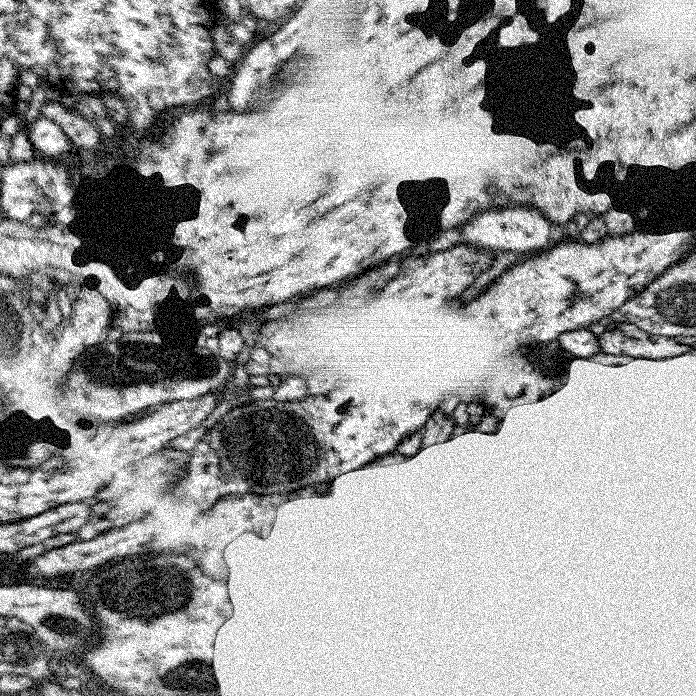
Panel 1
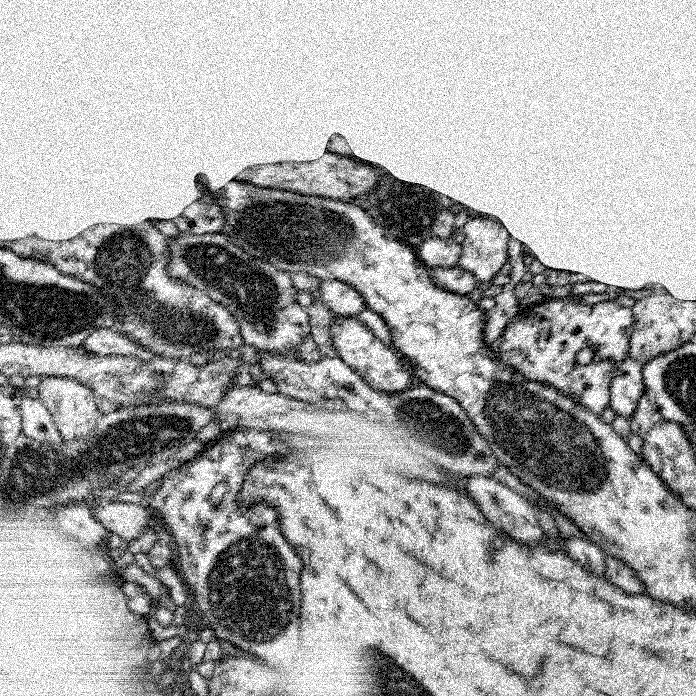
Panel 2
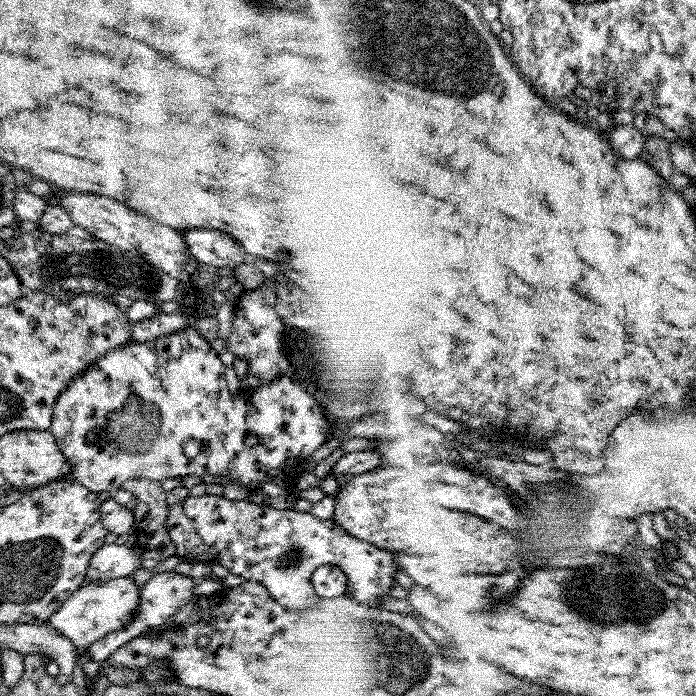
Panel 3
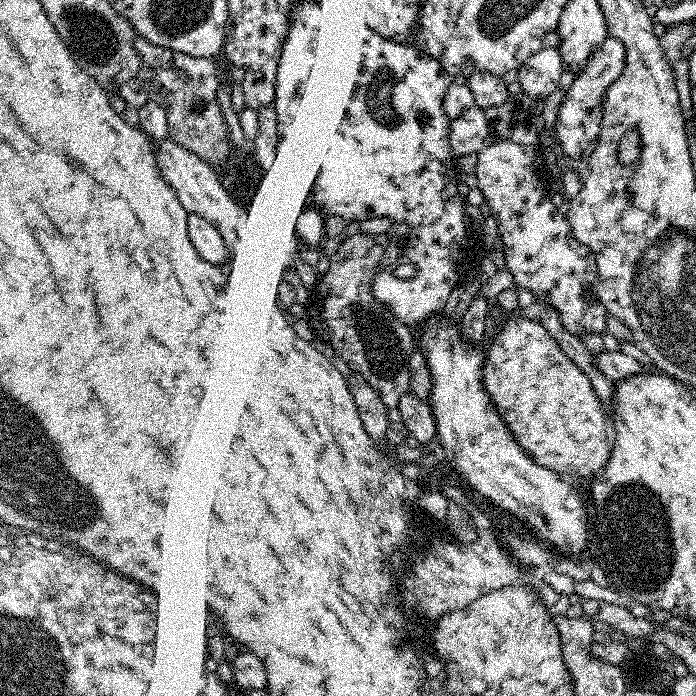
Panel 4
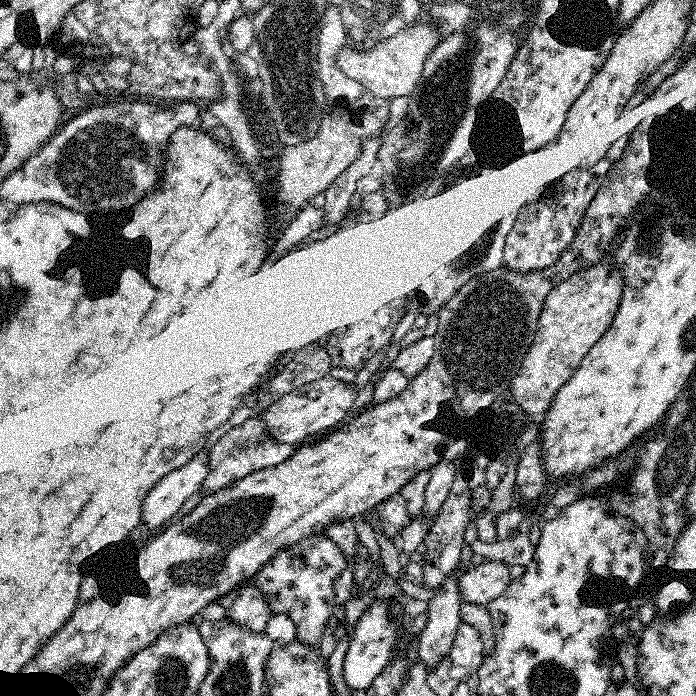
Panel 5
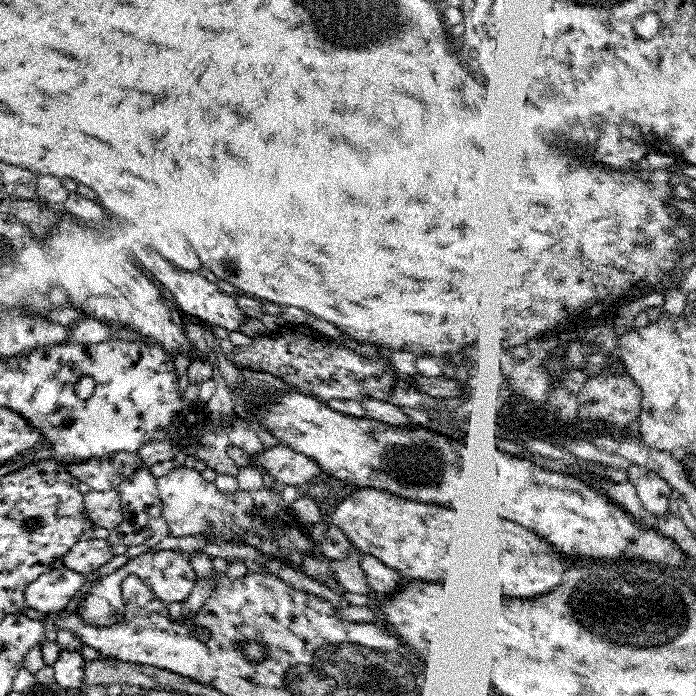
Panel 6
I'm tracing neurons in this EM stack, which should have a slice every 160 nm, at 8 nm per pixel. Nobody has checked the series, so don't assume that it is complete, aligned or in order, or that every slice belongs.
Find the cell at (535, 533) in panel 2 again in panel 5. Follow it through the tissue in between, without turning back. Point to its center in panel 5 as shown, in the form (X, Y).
(163, 502)

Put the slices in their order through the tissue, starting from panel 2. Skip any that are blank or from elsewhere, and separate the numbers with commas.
2, 5, 1, 6, 4, 3

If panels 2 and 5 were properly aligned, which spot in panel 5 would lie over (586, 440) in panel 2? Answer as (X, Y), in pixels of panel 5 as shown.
(197, 582)

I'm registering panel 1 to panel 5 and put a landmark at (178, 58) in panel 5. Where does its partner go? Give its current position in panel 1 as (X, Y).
(152, 96)

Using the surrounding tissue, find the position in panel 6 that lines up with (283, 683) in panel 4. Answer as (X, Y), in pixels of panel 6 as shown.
(646, 180)

